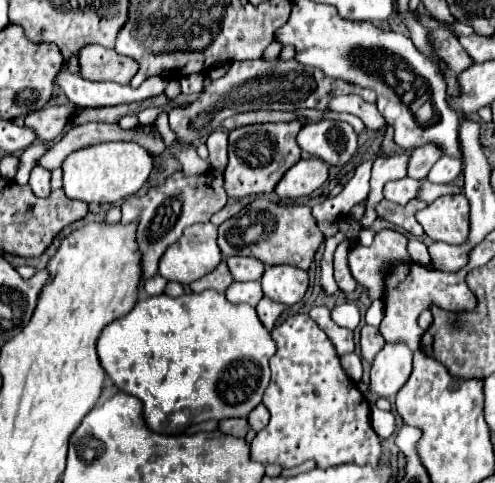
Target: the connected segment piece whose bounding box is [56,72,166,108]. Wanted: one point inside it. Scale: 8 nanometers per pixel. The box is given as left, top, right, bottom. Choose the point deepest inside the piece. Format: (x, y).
(81, 92)

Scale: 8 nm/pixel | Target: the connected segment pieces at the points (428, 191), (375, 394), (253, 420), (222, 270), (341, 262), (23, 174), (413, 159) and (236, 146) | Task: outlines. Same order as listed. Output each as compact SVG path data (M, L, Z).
M424 180L422 186L420 186L420 190L418 190L418 196L416 196L416 198L424 200L426 204L430 204L430 202L434 202L436 198L440 198L440 196L444 196L444 194L458 194L458 192L460 192L460 188L456 188L456 186L452 186L452 184L440 186L440 184L432 184L432 182Z
M386 344L374 358L370 370L368 402L374 406L378 398L392 398L406 384L412 372L412 352L408 346Z
M260 404L260 406L256 406L256 410L252 410L252 414L248 414L248 424L250 424L250 428L252 430L262 430L266 424L268 424L268 418L270 418L270 414L268 414L268 410Z
M220 262L220 266L216 270L212 270L210 274L206 274L204 278L196 280L190 284L190 288L194 292L204 292L204 290L216 290L216 292L226 292L226 288L234 282L226 262Z
M344 240L336 246L336 252L334 252L334 278L336 278L336 284L342 292L352 292L356 288L356 280L352 278L352 274L348 270L350 248L352 248L352 242Z
M36 140L36 142L32 142L32 144L20 154L20 170L18 170L16 178L14 178L18 184L28 184L30 170L32 170L32 166L36 164L36 160L44 154L44 150L46 150L46 146Z
M422 146L410 152L408 160L408 176L414 180L424 180L432 164L440 158L440 148L438 146Z
M298 120L250 124L234 128L228 134L228 166L224 172L224 188L230 198L244 198L250 194L270 194L284 172L300 160L300 146L296 134L302 128Z

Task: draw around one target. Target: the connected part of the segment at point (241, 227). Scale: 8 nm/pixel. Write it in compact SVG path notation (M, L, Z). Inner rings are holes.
M266 198L252 200L238 216L218 226L218 246L224 258L228 256L254 256L268 266L292 264L308 270L314 254L318 252L324 236L316 220L304 204L282 204Z

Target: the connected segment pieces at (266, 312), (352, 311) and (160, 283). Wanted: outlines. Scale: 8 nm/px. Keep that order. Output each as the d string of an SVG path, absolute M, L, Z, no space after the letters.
M264 296L264 298L258 302L258 306L256 306L258 318L260 318L260 322L262 322L268 330L272 330L272 328L274 328L276 318L278 318L284 310L286 310L286 306L284 306L284 304L278 304L278 302L274 302L274 300L266 298L266 296Z
M340 304L332 310L332 320L338 324L338 326L344 326L344 328L350 328L354 330L360 322L360 312L354 304Z
M156 274L154 278L150 278L150 280L144 284L144 290L146 290L148 296L158 296L158 294L164 292L164 288L166 288L166 280L164 280L160 274Z

